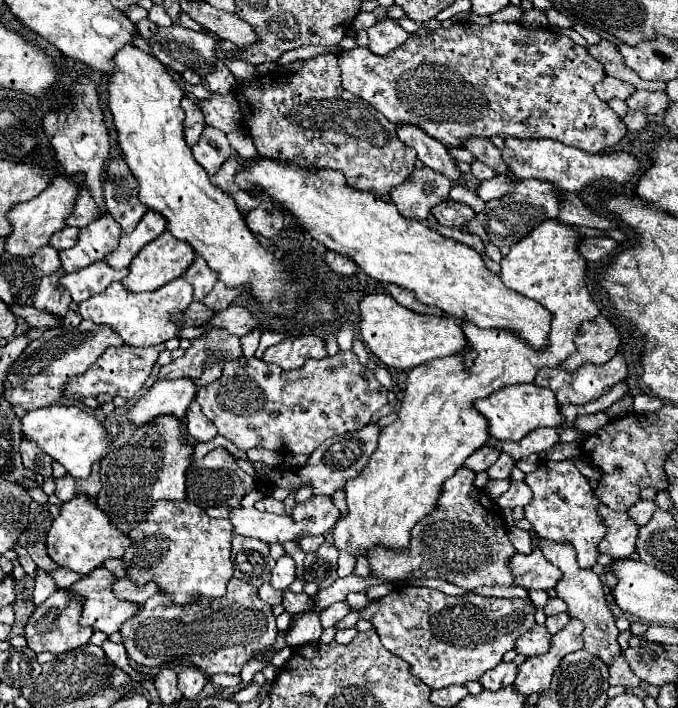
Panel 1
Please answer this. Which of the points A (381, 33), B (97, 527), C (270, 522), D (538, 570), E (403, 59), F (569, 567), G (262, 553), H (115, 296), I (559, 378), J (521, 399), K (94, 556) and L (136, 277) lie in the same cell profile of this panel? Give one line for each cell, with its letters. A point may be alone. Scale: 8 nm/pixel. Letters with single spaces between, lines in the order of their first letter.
A
B K
C
D
E
F
G
H
I
J
L

